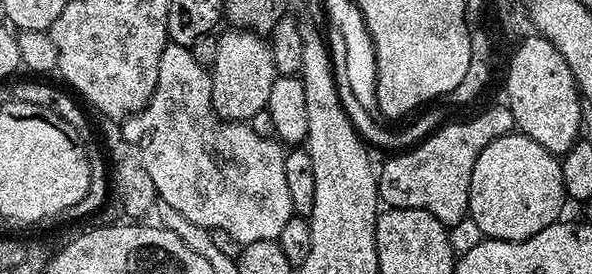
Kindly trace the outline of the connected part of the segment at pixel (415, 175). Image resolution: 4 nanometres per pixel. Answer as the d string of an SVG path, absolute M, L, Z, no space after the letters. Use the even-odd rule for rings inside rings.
M504 103L483 110L470 121L443 126L425 142L422 140L390 156L393 158L382 169L380 166L377 179L380 200L391 209L426 209L446 227L458 225L466 220L469 211L471 171L475 167L475 159L479 159L479 151L483 151L487 143L514 132L514 129L513 116L509 106Z

